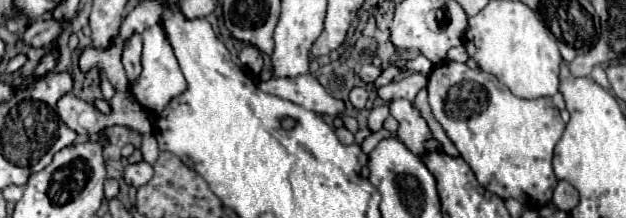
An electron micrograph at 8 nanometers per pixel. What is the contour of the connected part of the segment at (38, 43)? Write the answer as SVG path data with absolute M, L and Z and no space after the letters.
M33 20L31 26L25 30L23 34L23 44L25 46L31 46L31 48L45 48L49 46L49 42L53 42L63 30L65 30L67 24L63 22L57 22L57 20Z

